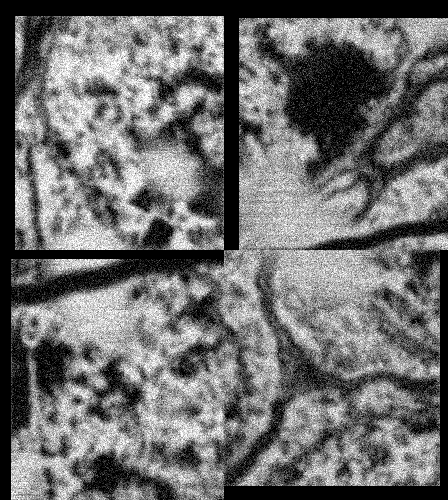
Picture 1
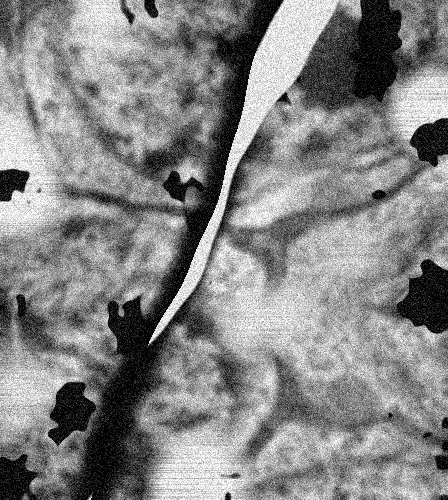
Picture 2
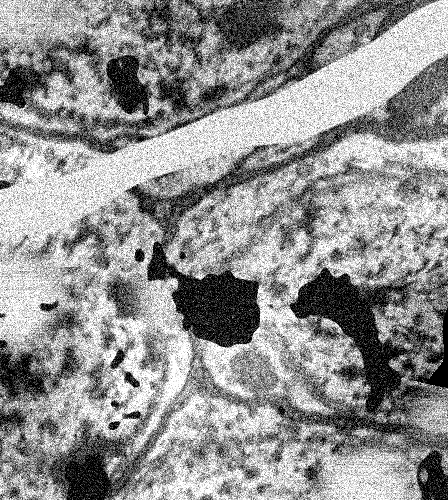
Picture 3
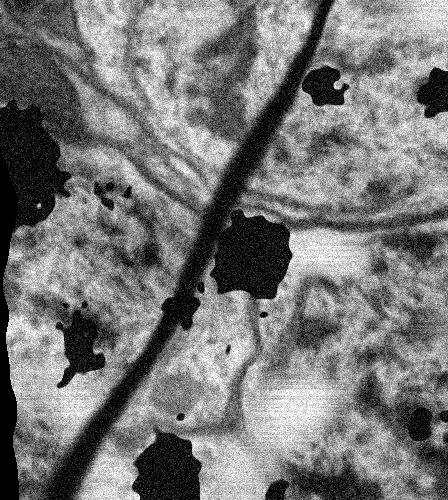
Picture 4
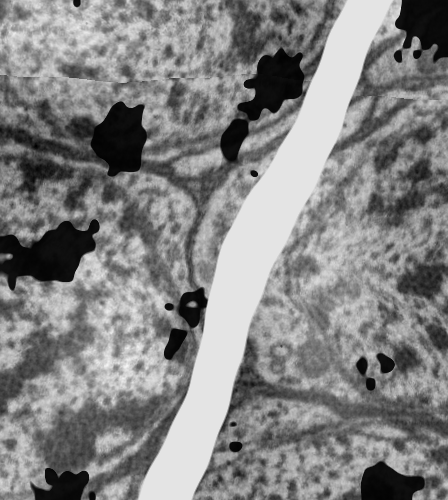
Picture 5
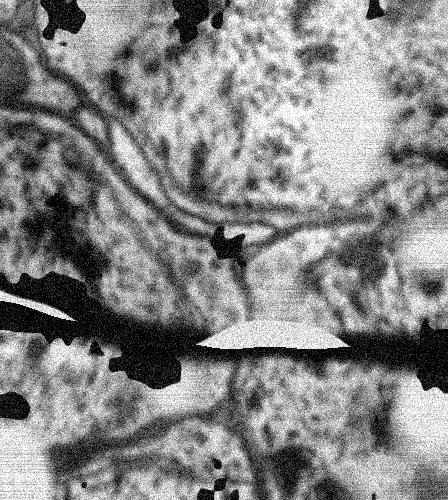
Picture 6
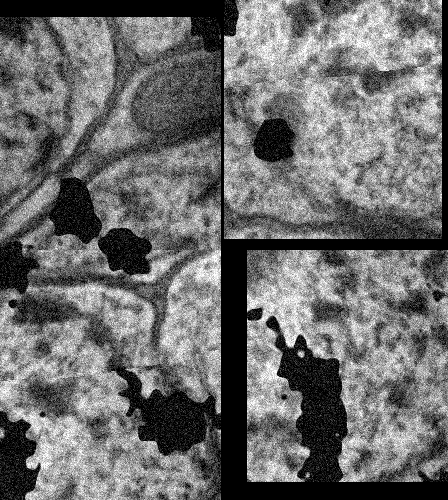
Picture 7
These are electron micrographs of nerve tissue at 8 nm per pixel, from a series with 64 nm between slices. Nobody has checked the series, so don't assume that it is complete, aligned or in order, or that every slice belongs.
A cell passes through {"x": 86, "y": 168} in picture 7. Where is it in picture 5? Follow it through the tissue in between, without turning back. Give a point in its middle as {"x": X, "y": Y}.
{"x": 387, "y": 102}

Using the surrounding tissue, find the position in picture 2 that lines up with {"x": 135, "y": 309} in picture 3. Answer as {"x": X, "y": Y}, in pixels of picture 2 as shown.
{"x": 205, "y": 333}

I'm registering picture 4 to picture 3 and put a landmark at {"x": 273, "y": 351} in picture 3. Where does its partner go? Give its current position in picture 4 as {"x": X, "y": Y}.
{"x": 158, "y": 370}

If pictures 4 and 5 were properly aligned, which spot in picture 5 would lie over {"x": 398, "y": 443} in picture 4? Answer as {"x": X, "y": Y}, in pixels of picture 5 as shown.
{"x": 45, "y": 370}

